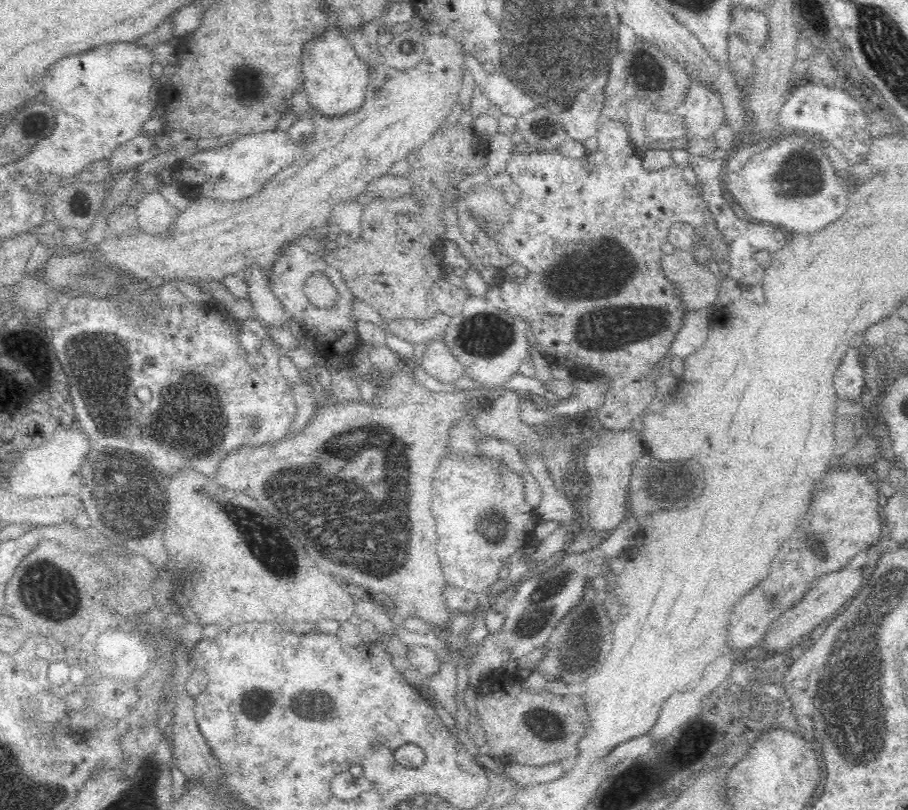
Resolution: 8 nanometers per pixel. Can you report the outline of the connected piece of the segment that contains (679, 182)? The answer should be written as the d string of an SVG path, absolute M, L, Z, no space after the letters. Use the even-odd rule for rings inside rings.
M606 120L602 124L601 128L597 131L596 138L586 138L582 144L584 144L584 156L586 158L586 166L574 166L576 158L568 160L564 154L562 154L562 144L556 146L556 150L552 148L551 151L540 151L538 150L536 154L531 154L531 146L528 146L526 154L518 153L512 156L512 160L508 161L508 174L512 176L512 180L520 186L522 192L522 200L514 206L514 212L512 212L512 222L506 224L500 234L496 234L496 240L500 242L500 252L506 252L508 256L512 256L516 262L520 262L526 270L530 272L536 272L536 274L528 274L528 278L522 282L506 280L500 283L500 296L504 298L504 302L509 308L510 312L515 312L518 314L520 321L528 320L531 325L529 334L536 341L538 341L538 349L547 358L547 360L552 360L552 364L560 364L560 366L566 366L566 368L584 368L584 370L590 370L590 376L585 378L592 378L592 376L600 377L610 377L615 383L610 383L608 386L608 392L606 392L606 402L602 404L602 408L598 409L596 412L592 412L594 418L600 422L606 429L627 429L632 426L633 420L657 406L657 401L659 398L657 390L655 390L655 380L649 379L649 374L656 368L656 364L660 365L660 360L665 358L669 354L669 349L671 348L680 327L683 323L683 318L685 317L686 310L683 309L681 305L681 300L679 300L679 294L675 284L672 284L671 280L666 279L664 271L662 271L662 258L664 258L664 253L662 253L662 244L667 242L667 237L669 236L669 231L672 226L677 223L680 224L690 224L695 229L696 244L698 245L710 245L712 249L713 261L717 259L723 265L727 263L727 254L729 251L729 246L726 245L726 239L724 235L720 233L717 229L715 218L708 205L706 205L706 200L700 197L699 183L691 184L683 177L683 169L676 164L667 166L666 169L666 184L630 184L628 180L628 168L632 166L634 168L634 147L632 147L632 142L630 142L630 133L626 129L626 125L620 123L619 121Z

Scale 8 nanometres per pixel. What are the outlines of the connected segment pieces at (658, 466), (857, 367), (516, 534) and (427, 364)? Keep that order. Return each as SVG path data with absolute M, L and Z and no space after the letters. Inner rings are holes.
M642 455L633 464L630 488L625 496L625 518L635 518L640 524L646 516L654 514L660 508L686 508L692 500L700 498L704 490L704 468L698 460L660 461L652 455Z
M850 347L842 357L833 378L834 390L839 399L861 402L864 388L864 366L860 359L860 351Z
M450 456L448 460L442 460L440 468L436 470L432 492L432 514L436 518L438 532L438 556L446 583L469 589L478 595L480 611L485 613L486 628L489 634L494 634L502 628L506 615L493 607L495 598L488 595L488 588L500 580L498 572L502 566L508 565L510 554L514 554L518 548L532 548L530 542L534 540L534 529L541 522L526 504L522 476L508 470L494 470L490 462L472 456Z
M442 338L428 342L418 353L418 359L426 374L444 383L466 378L465 366L452 354Z

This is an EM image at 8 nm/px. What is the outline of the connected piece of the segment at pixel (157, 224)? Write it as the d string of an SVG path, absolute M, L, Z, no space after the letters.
M152 185L150 191L137 204L138 224L146 234L162 234L168 232L178 218L178 210L166 201Z

